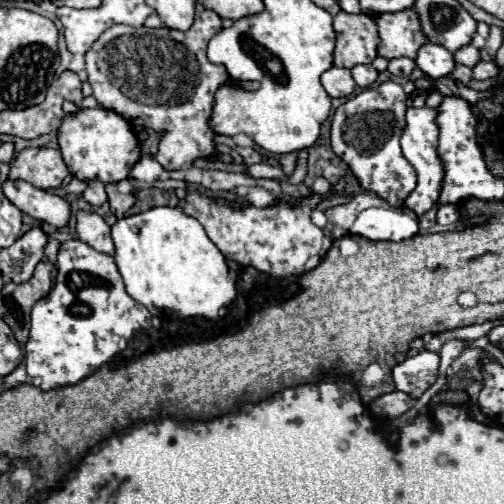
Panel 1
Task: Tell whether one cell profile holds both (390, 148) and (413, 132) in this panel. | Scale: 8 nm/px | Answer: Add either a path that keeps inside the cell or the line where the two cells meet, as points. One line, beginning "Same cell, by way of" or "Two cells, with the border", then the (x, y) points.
Two cells, with the border (403, 208), (406, 198), (417, 186), (416, 171), (404, 158), (400, 144), (401, 131), (405, 126), (407, 107)

